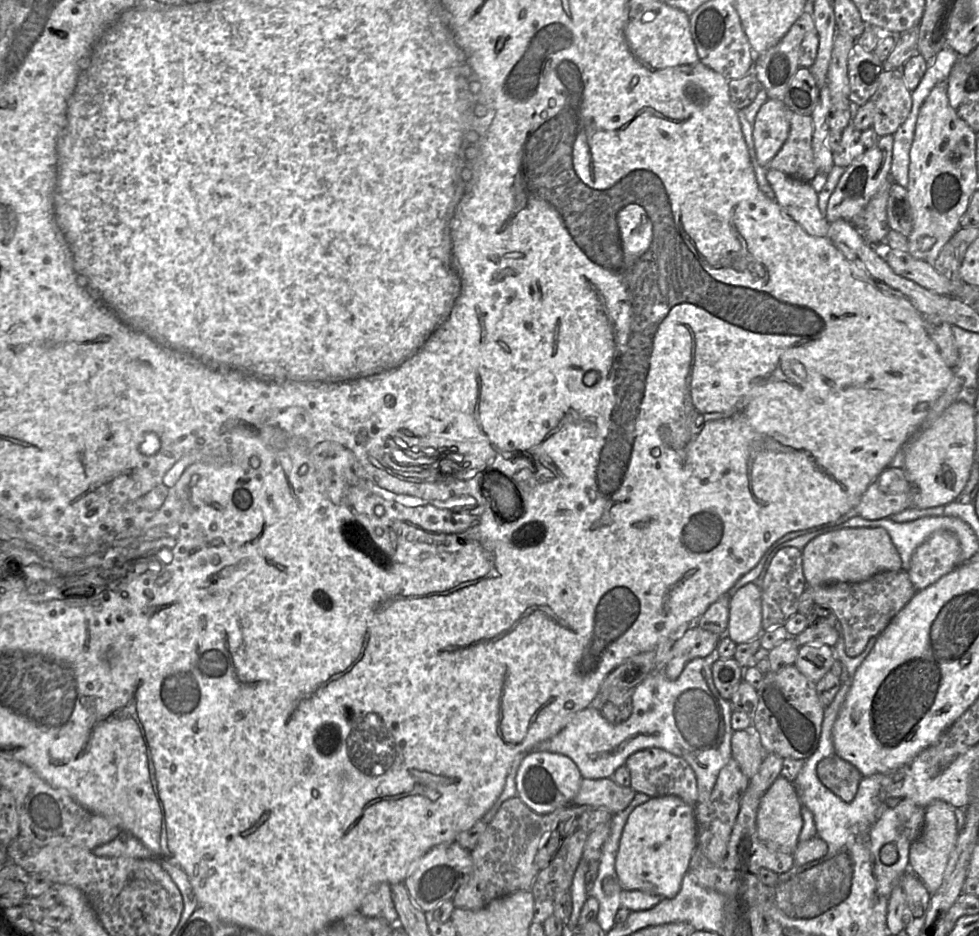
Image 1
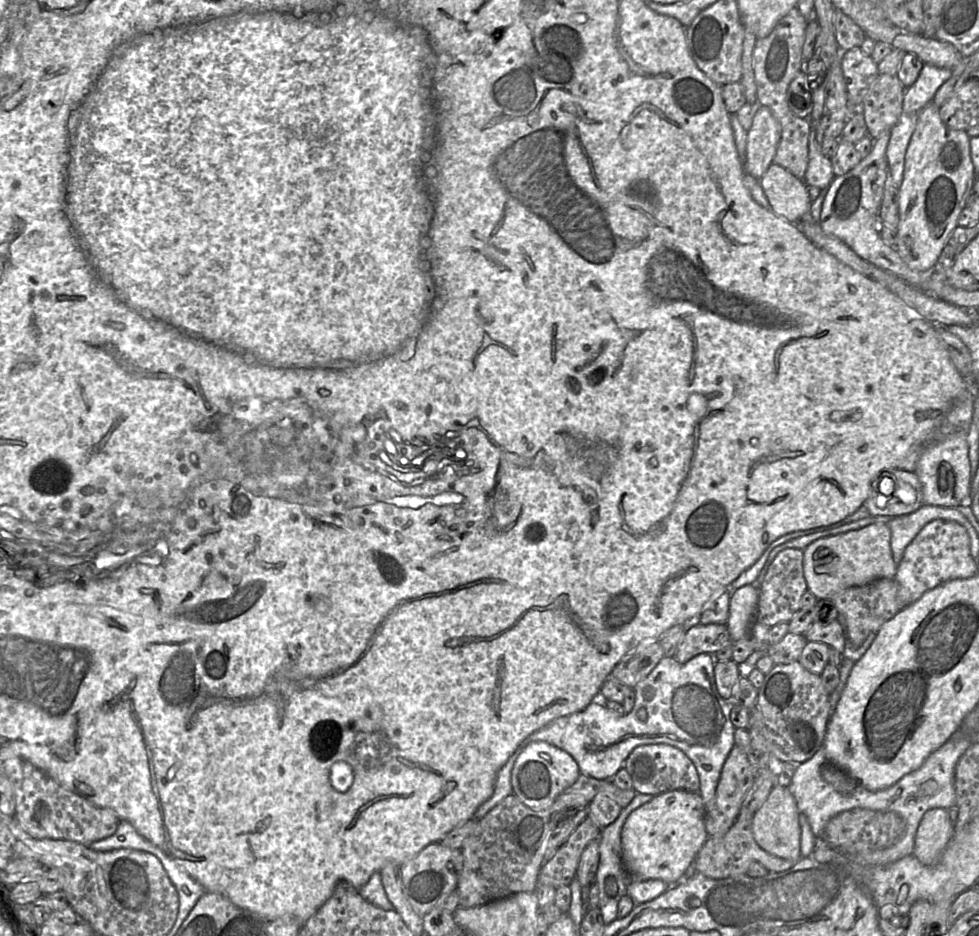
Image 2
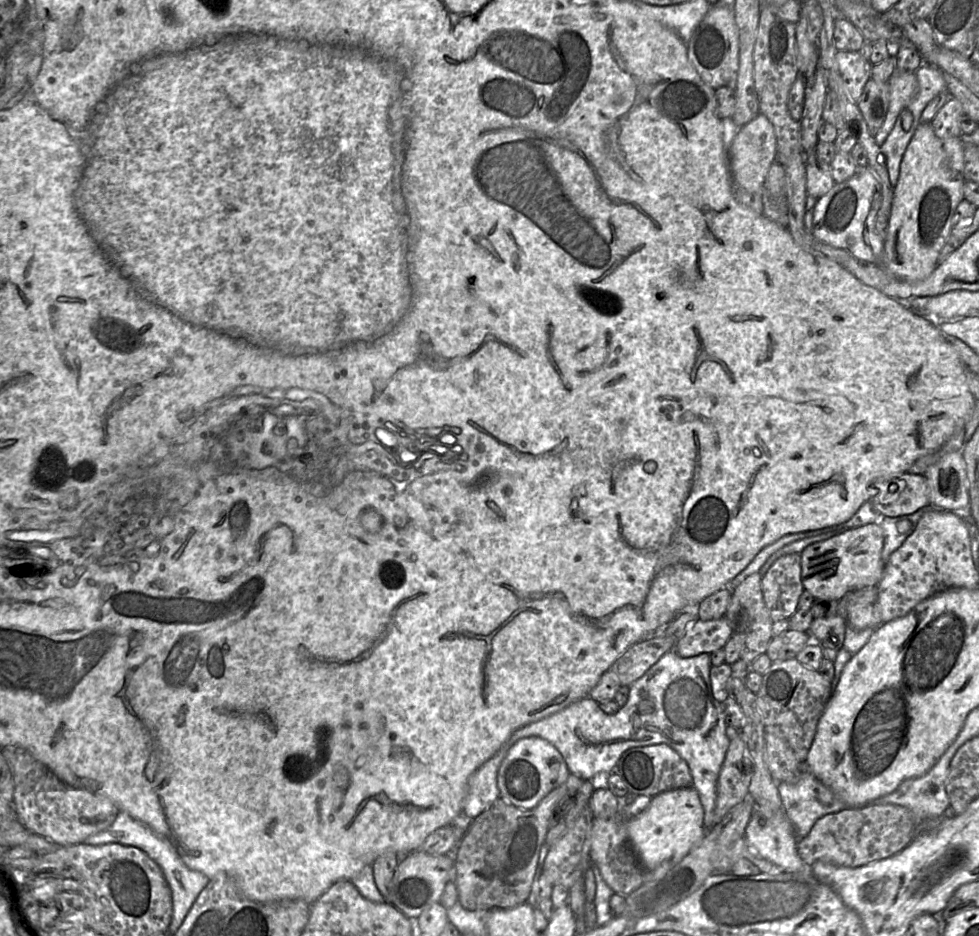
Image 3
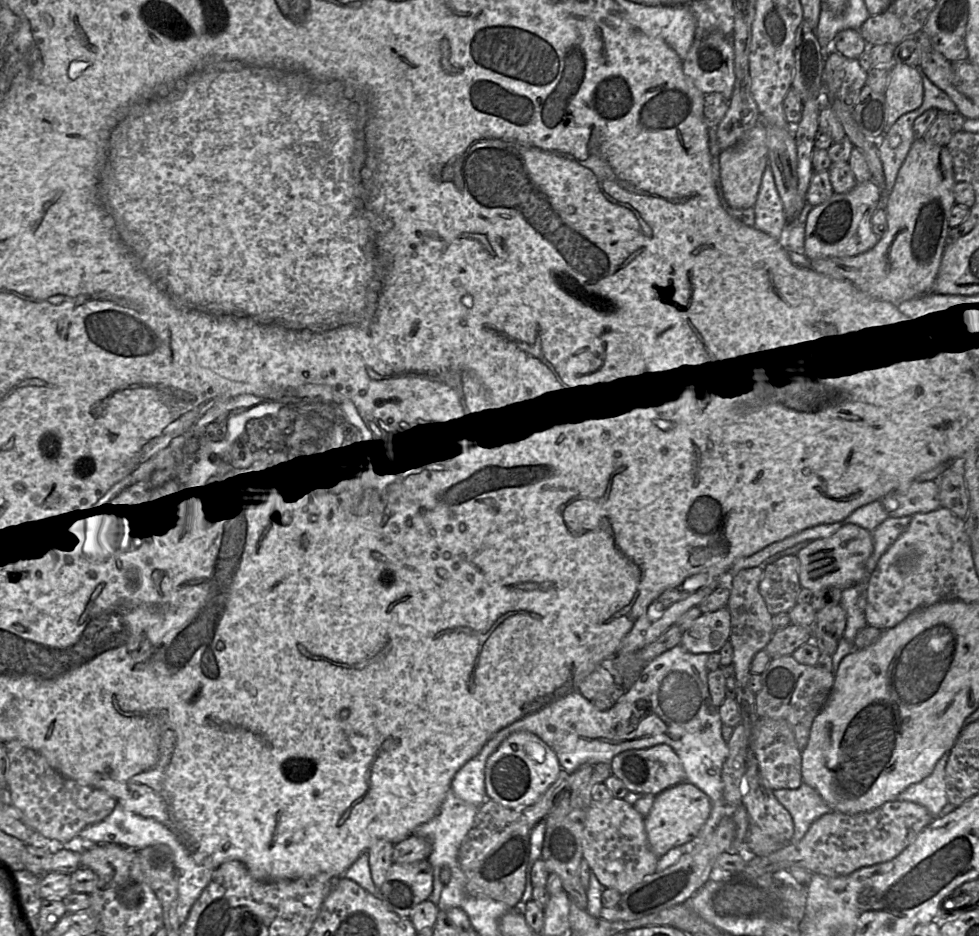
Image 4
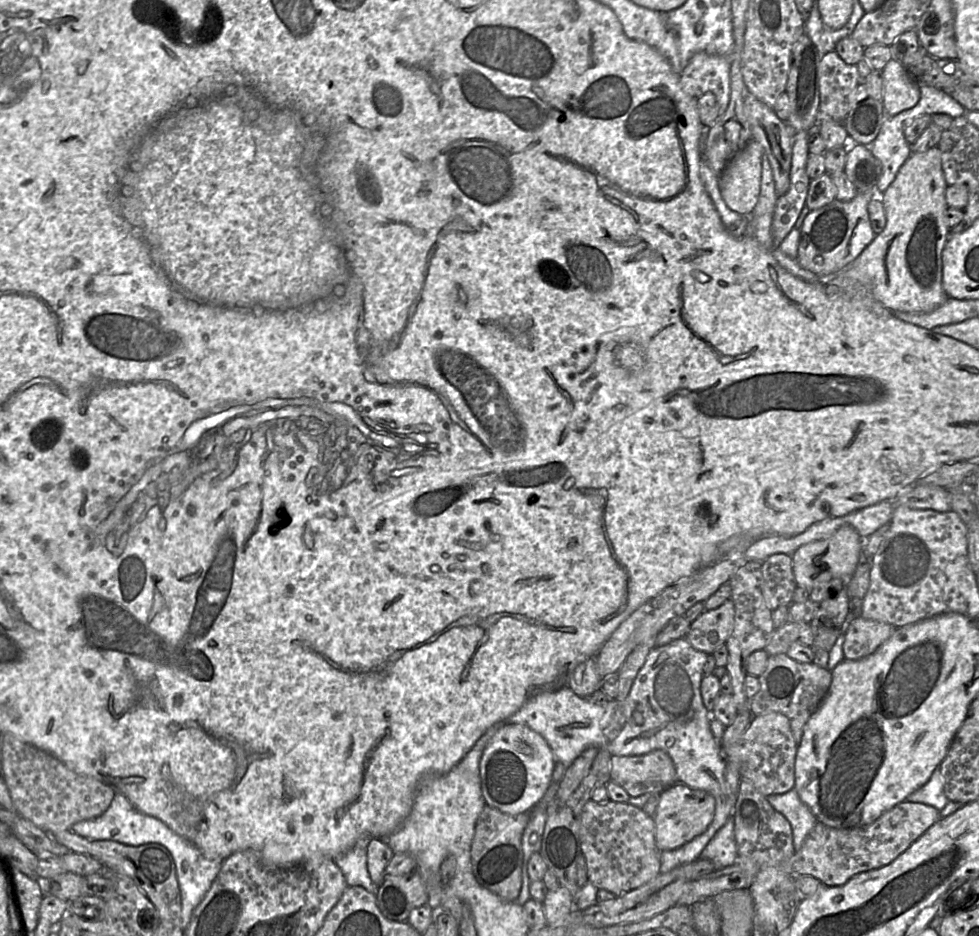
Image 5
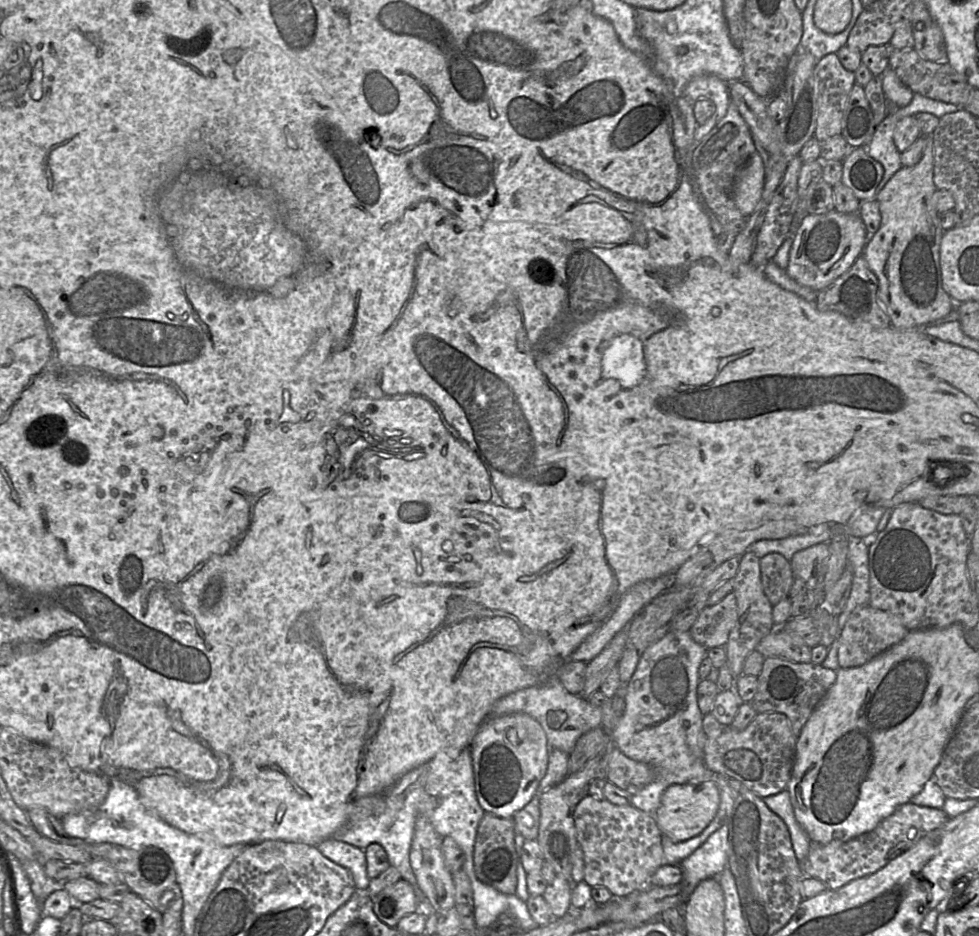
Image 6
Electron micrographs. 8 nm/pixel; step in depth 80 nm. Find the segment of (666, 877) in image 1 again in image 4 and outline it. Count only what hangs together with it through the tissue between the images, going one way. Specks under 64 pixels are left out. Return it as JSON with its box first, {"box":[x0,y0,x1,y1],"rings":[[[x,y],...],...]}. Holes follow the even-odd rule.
{"box":[645,781,711,857],"rings":[[[687,781],[656,795],[651,811],[645,817],[645,829],[651,850],[661,857],[669,850],[692,841],[708,819],[711,808],[710,798]]]}

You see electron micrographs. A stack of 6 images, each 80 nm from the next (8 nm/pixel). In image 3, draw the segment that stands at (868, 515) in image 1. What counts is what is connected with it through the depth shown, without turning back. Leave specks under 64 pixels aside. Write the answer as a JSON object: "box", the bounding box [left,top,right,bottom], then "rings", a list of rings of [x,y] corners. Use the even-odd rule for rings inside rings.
{"box":[870,473,930,516],"rings":[[[903,473],[884,483],[870,501],[881,516],[912,514],[930,505],[928,481],[924,475]]]}

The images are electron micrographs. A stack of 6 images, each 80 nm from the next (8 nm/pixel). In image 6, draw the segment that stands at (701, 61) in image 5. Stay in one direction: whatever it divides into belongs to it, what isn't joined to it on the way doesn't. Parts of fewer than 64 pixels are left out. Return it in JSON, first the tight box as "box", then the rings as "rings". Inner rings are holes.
{"box":[682,75,730,142],"rings":[[[716,75],[698,76],[687,83],[682,95],[691,102],[707,98],[715,104],[714,114],[704,124],[697,123],[694,140],[700,142],[727,113],[730,104],[728,84]]]}

